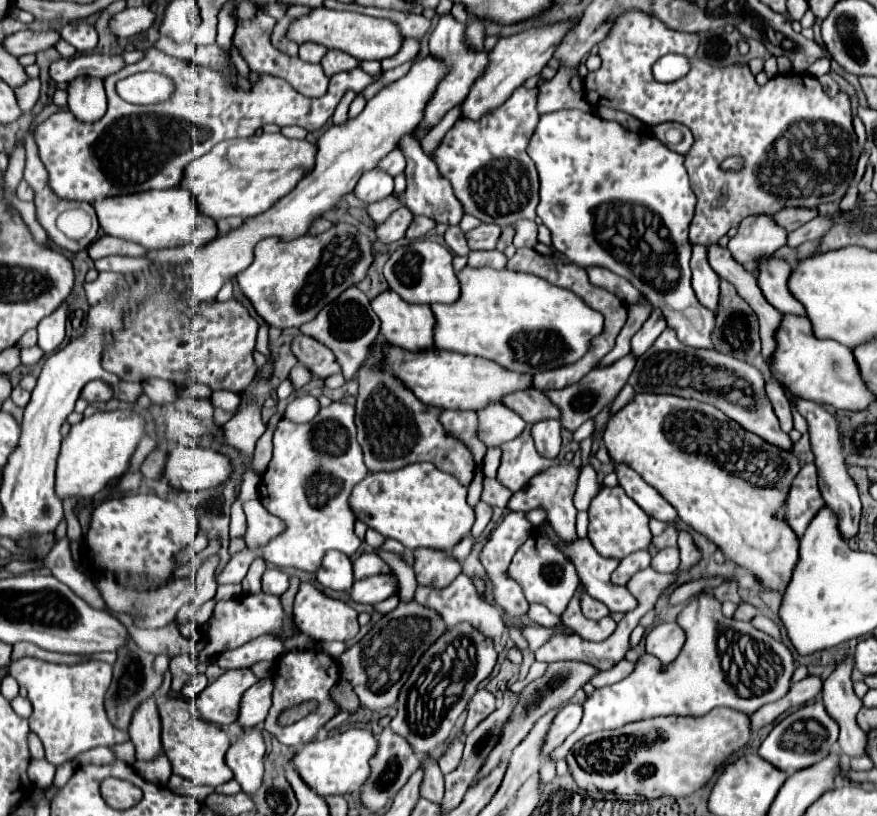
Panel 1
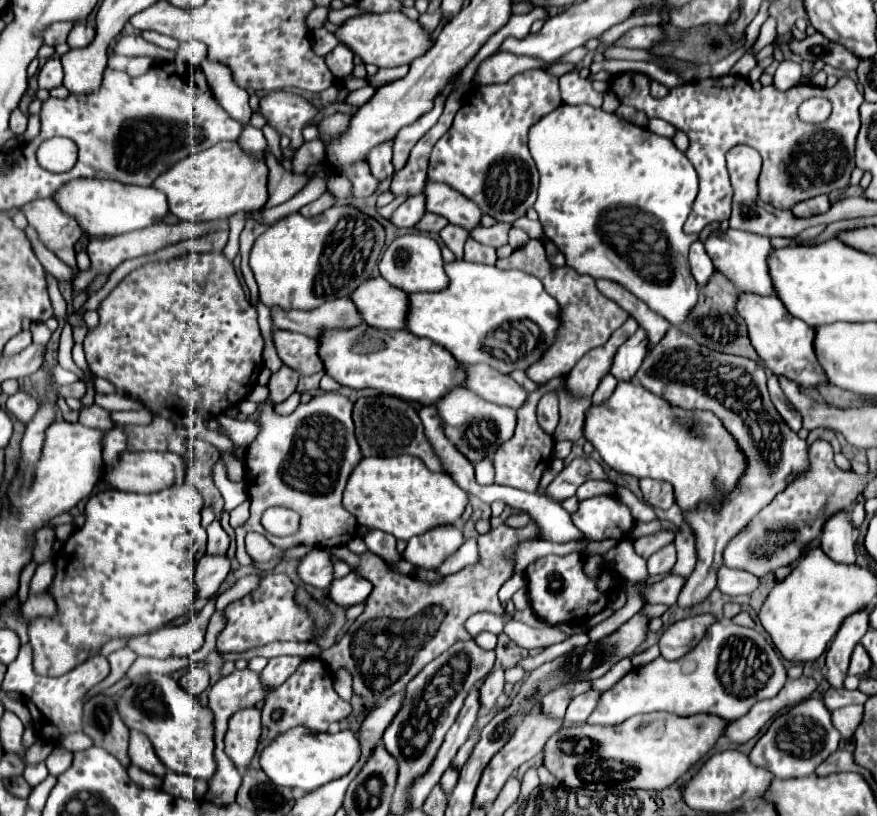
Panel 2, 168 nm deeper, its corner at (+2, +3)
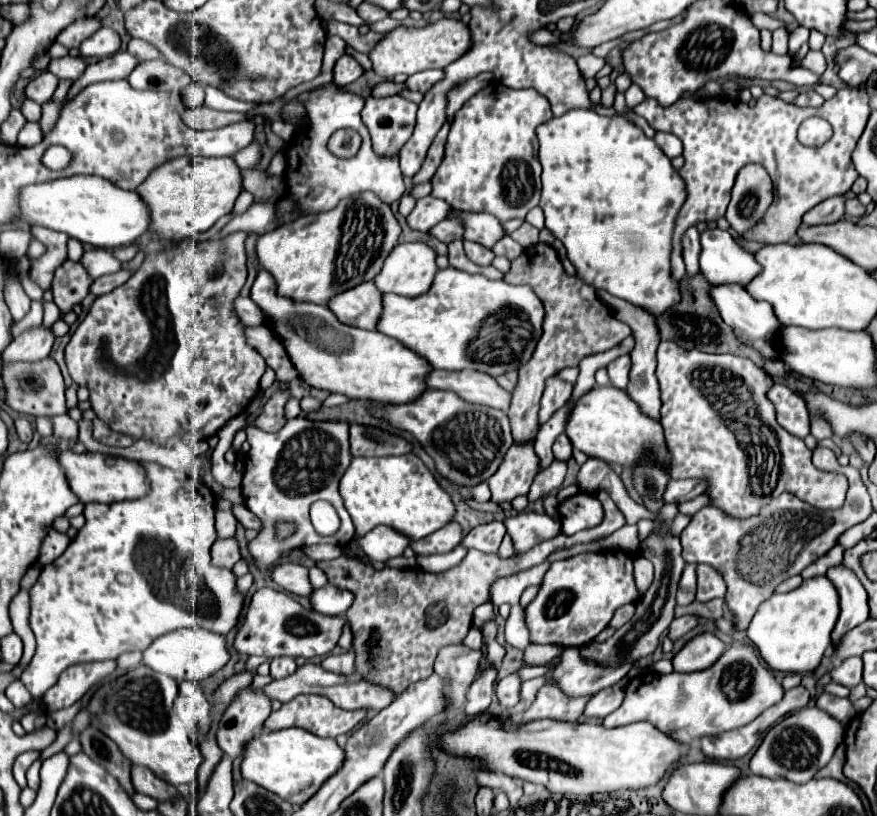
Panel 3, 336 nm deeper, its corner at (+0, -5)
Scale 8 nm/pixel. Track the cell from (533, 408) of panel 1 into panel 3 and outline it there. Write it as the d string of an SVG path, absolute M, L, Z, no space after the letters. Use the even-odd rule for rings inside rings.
M434 370L430 372L426 384L430 388L438 390L452 390L460 398L472 402L472 404L482 404L498 410L508 410L510 408L510 392L502 390L500 384L484 374L484 372L474 372L474 370L458 370L458 372L442 372Z

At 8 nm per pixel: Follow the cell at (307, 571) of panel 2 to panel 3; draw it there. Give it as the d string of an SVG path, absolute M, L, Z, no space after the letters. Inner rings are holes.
M282 562L276 564L272 570L272 580L286 592L298 594L298 596L310 596L312 594L312 584L308 578L308 568L298 564L298 562Z

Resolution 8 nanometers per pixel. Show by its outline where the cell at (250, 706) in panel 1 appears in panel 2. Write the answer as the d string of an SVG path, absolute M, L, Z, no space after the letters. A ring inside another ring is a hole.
M278 656L278 658L272 658L268 662L268 666L264 668L262 672L262 680L268 688L276 688L280 684L284 684L294 672L296 668L300 666L304 658L302 656Z

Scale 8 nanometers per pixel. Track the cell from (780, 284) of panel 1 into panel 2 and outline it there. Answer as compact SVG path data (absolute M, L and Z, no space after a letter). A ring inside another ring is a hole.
M720 230L720 232L712 232L708 236L708 240L704 242L704 250L710 256L714 268L724 274L738 290L742 292L756 292L762 296L772 296L774 288L770 282L770 274L768 274L768 252L772 250L772 244L766 236L758 236L758 234L750 234L744 230Z

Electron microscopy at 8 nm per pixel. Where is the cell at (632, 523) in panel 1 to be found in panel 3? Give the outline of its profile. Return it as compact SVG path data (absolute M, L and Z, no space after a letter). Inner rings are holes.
M576 494L572 498L566 498L560 506L560 522L562 522L562 532L572 536L580 530L594 528L602 522L602 506L596 496L592 494Z

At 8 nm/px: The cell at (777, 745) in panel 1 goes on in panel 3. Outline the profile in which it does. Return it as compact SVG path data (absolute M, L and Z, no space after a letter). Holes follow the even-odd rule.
M806 706L768 730L760 748L750 760L750 772L754 776L782 778L782 780L804 784L812 780L816 772L830 762L838 744L842 742L842 736L844 730L838 720L834 720L830 714L826 714L816 706Z

